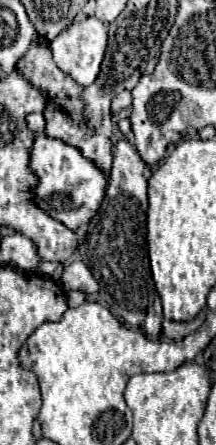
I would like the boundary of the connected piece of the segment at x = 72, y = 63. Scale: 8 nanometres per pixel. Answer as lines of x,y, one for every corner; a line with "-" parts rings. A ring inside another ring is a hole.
81,17
69,29
65,29
65,33
59,33
51,41
53,61
61,71
71,75
79,85
87,87
95,81
95,77
99,73
99,65
101,65
103,55
105,55
105,45
107,45
107,27
105,27
105,23
97,21
95,17

